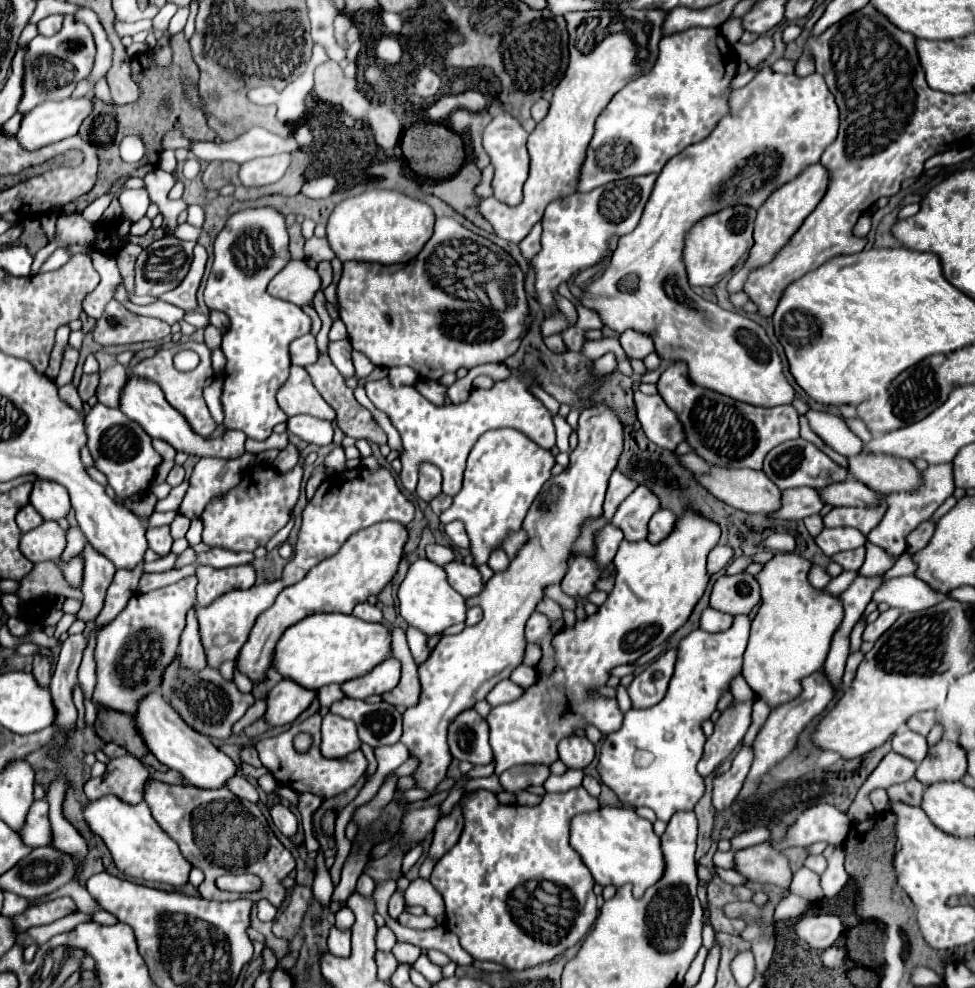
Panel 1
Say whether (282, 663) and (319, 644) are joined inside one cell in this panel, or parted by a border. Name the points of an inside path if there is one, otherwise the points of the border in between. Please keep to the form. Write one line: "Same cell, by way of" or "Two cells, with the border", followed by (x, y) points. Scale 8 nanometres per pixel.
Same cell, by way of (300, 656)

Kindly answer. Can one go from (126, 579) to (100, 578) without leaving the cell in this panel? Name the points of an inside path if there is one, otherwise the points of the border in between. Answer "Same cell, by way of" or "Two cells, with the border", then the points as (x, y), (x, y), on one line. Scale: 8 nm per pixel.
Two cells, with the border (95, 618), (102, 611), (106, 590), (108, 589), (108, 586), (110, 586), (111, 581), (114, 579), (114, 574), (116, 573), (117, 569)

